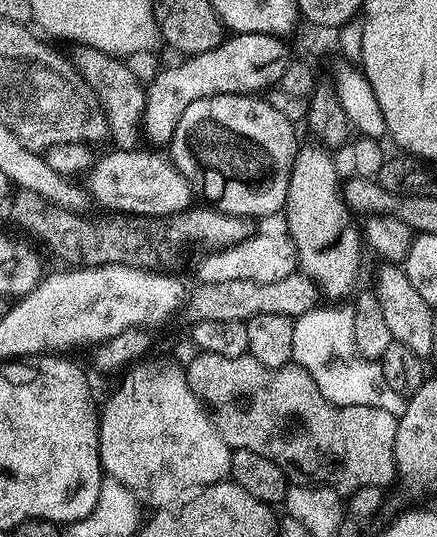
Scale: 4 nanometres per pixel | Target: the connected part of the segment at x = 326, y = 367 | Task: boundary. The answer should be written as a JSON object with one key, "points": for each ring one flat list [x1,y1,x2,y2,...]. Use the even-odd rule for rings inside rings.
{"points":[[340,303,328,308,332,309,311,309,293,320,292,361,302,366,310,379,318,383,322,395,330,403,382,407,382,411,390,411,390,415,399,419,406,404,405,394,394,391,394,387,386,383,379,360,368,361,348,352,354,350,354,311,351,304],[320,349,346,349,349,354,336,353,333,357,320,357]]}

